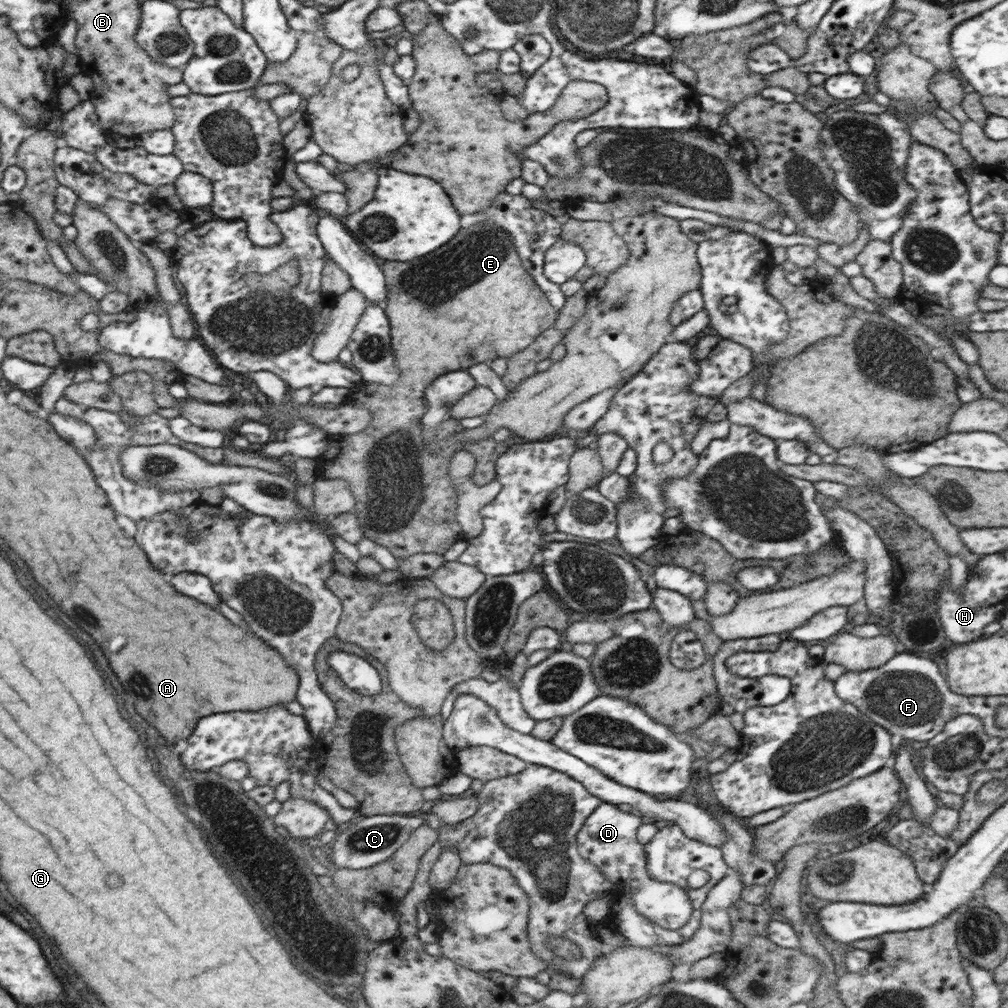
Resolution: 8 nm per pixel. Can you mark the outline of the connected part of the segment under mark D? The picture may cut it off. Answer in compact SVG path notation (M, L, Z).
M603 802L585 820L576 835L578 853L598 866L614 885L623 885L629 895L629 904L634 905L640 915L662 928L678 930L691 917L693 904L684 887L674 883L660 883L648 877L644 845L636 838L636 831L641 824L641 817L624 812L615 804Z

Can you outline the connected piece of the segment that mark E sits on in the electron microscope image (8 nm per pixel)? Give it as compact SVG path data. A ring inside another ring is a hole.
M477 223L469 228L462 228L450 242L446 242L438 250L416 258L416 264L412 260L385 261L380 266L388 287L385 314L390 325L390 344L396 355L396 365L400 369L400 380L392 386L359 383L350 388L349 403L370 409L372 422L361 433L332 436L326 452L316 458L318 478L343 478L347 482L355 496L353 512L358 517L362 534L387 547L396 559L410 558L418 553L443 555L455 542L462 539L462 530L456 520L456 488L448 475L450 460L456 452L470 451L474 456L474 470L470 478L476 486L484 486L496 478L496 458L518 442L514 435L506 443L496 442L492 436L479 442L456 442L454 435L464 428L458 420L448 417L436 428L438 450L430 450L424 442L421 426L422 417L427 410L424 389L435 378L450 371L466 371L469 366L487 363L494 358L508 359L530 346L538 335L554 326L559 317L558 310L522 266L512 235L502 227L504 224L500 223Z

